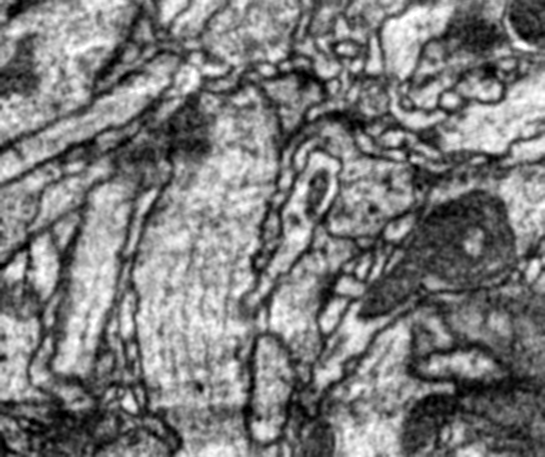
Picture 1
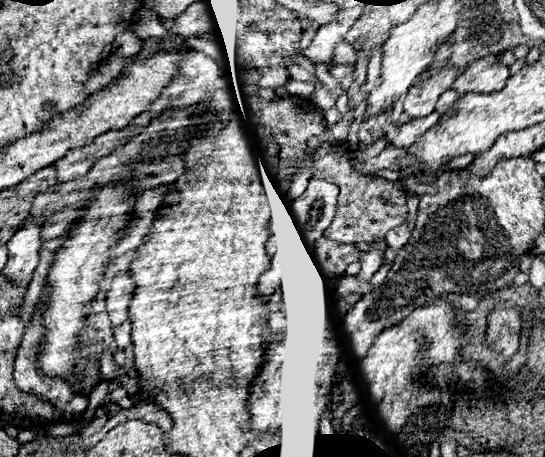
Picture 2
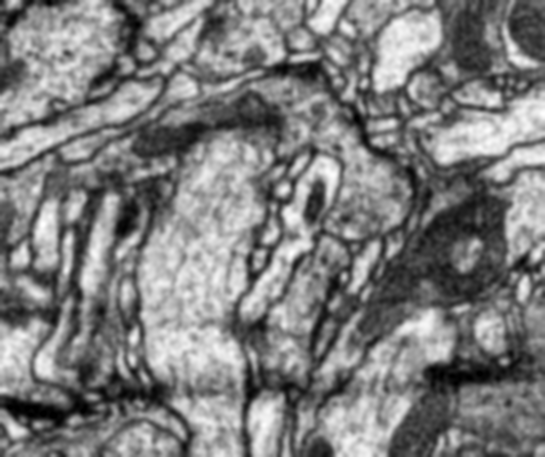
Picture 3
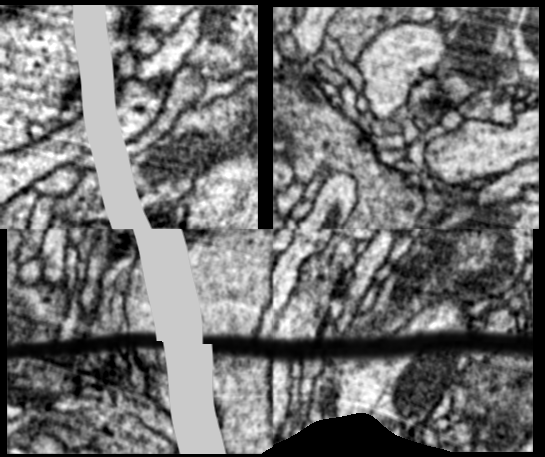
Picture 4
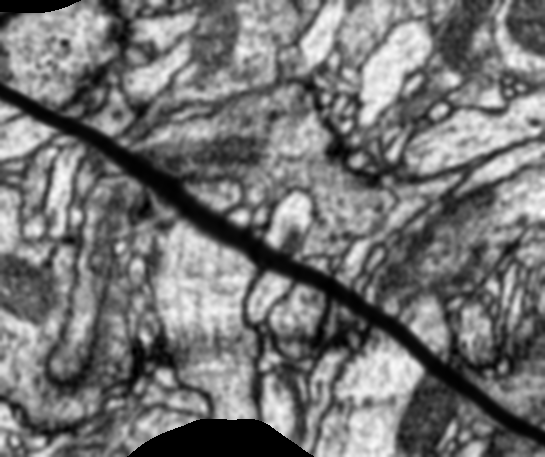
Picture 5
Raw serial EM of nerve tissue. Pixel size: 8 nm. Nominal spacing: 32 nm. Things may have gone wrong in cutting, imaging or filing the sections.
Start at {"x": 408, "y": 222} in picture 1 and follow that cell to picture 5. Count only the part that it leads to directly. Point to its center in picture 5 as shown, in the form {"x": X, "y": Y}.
{"x": 378, "y": 254}

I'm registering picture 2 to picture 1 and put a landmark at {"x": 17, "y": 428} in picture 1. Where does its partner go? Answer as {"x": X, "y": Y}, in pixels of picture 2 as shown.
{"x": 6, "y": 436}

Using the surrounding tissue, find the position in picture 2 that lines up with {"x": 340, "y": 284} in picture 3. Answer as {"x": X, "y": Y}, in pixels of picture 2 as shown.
{"x": 347, "y": 275}

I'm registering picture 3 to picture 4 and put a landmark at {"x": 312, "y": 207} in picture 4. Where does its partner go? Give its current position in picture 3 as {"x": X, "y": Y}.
{"x": 293, "y": 191}

